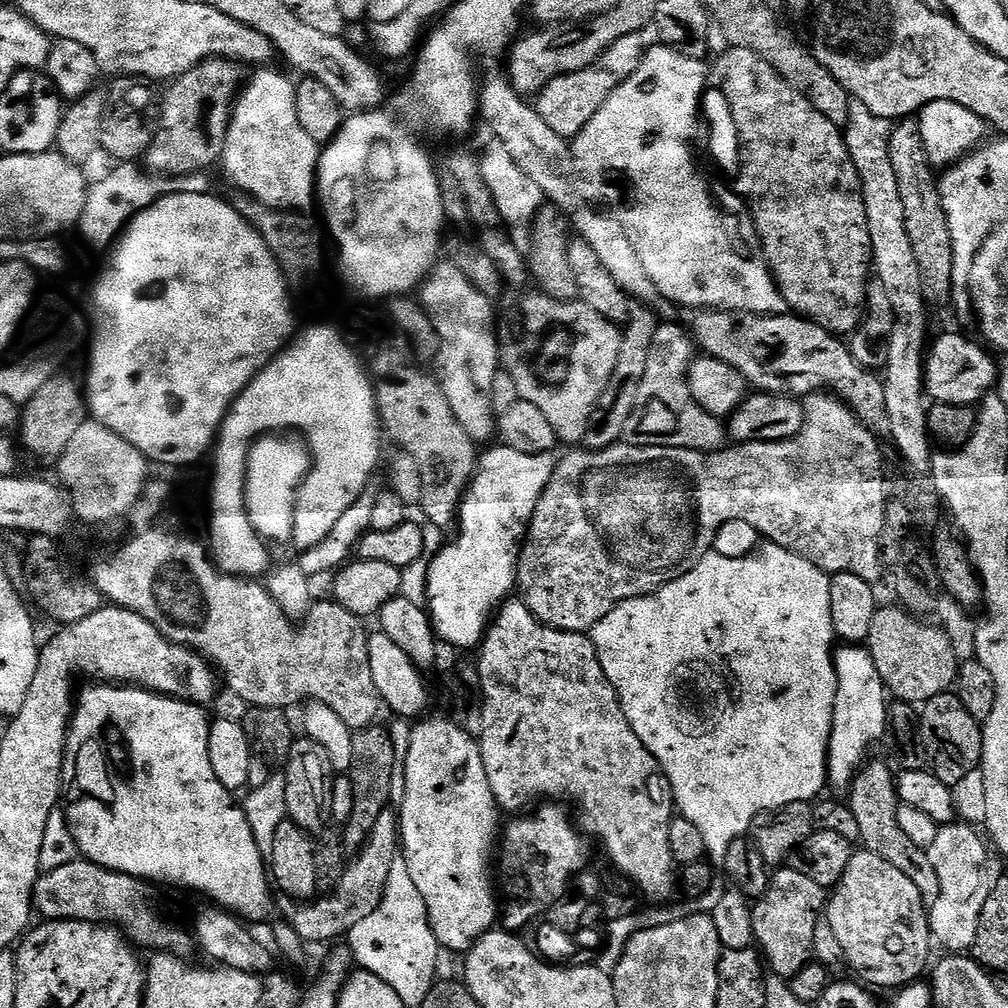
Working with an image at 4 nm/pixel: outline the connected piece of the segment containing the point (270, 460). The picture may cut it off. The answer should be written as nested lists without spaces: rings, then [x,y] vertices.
[[[264,436],[248,449],[244,467],[244,503],[248,520],[261,539],[276,544],[290,544],[296,525],[296,496],[311,467],[311,455],[301,441],[283,436]]]

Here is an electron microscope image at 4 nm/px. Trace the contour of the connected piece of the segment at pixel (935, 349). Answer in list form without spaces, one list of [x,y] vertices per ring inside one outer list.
[[[948,332],[934,340],[927,349],[924,361],[924,390],[927,399],[954,406],[979,405],[998,384],[998,364],[992,361],[993,353],[983,343],[975,344],[956,332]]]

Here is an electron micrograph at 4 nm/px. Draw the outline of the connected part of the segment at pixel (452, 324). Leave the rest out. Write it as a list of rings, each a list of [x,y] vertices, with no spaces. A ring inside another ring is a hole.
[[[451,262],[437,263],[428,273],[418,292],[419,303],[430,318],[434,330],[438,330],[440,354],[438,379],[440,389],[454,410],[454,418],[470,434],[474,442],[488,440],[498,432],[498,420],[492,411],[492,387],[500,362],[498,316],[492,313],[493,301],[479,293]]]

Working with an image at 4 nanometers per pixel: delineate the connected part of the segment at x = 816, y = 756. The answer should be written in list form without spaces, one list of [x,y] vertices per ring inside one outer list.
[[[767,542],[742,558],[722,558],[722,554],[711,551],[685,576],[664,584],[649,596],[639,596],[614,606],[606,618],[592,627],[590,635],[598,662],[602,662],[602,670],[606,670],[606,678],[618,694],[626,722],[630,722],[634,734],[642,738],[642,746],[646,746],[646,750],[650,750],[660,763],[660,769],[672,787],[672,799],[679,815],[698,826],[706,842],[708,856],[713,861],[723,862],[726,850],[730,850],[730,842],[747,837],[753,822],[763,812],[773,812],[791,804],[807,804],[815,801],[823,788],[825,790],[828,784],[828,743],[834,722],[836,674],[830,618],[830,576],[823,569],[782,546]]]

